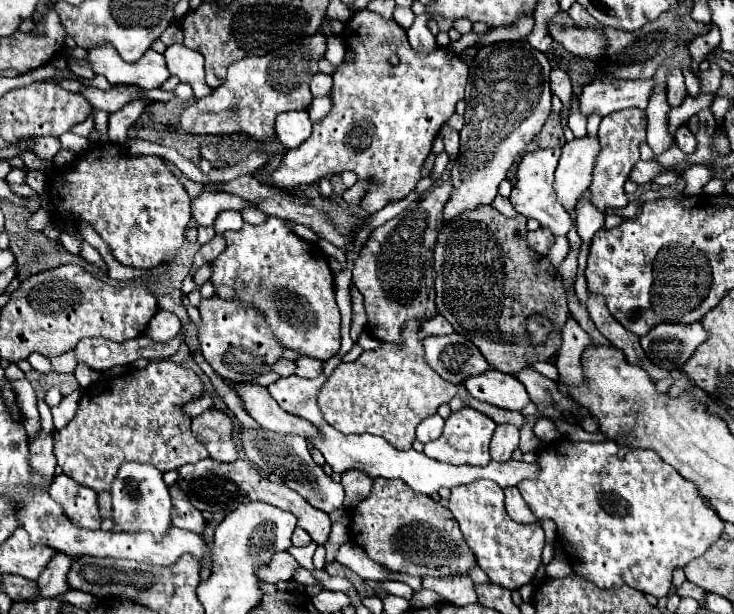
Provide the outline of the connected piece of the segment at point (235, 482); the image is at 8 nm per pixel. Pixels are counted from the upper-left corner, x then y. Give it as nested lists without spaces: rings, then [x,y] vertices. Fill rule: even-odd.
[[[202,459],[198,463],[182,465],[178,469],[178,485],[188,495],[190,503],[198,511],[226,515],[226,513],[234,511],[238,505],[242,505],[244,501],[264,501],[264,503],[270,503],[270,505],[276,505],[284,511],[294,513],[296,519],[298,519],[298,527],[308,531],[308,535],[312,537],[314,543],[324,545],[328,541],[330,527],[332,527],[330,515],[308,505],[308,501],[304,501],[296,491],[288,489],[286,485],[272,483],[272,481],[260,477],[260,473],[246,459],[236,459],[232,463],[218,463],[218,461],[212,461],[212,459]]]

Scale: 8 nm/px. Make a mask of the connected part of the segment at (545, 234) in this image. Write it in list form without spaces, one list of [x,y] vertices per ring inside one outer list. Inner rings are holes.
[[[540,227],[540,229],[536,229],[536,231],[530,231],[530,233],[528,233],[528,243],[530,243],[530,247],[540,255],[545,256],[553,242],[554,233],[552,233],[550,229]]]

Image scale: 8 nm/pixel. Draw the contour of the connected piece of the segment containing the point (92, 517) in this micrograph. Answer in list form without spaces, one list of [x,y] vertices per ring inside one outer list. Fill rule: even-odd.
[[[58,475],[52,479],[52,485],[48,489],[50,497],[58,501],[68,519],[84,529],[98,529],[102,523],[102,517],[98,513],[96,505],[96,491],[72,481],[68,475]],[[86,521],[94,521],[94,527],[88,527]]]

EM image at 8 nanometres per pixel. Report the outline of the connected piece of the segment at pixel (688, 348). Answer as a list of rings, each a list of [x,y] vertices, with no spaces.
[[[694,321],[692,325],[664,323],[656,325],[656,329],[640,337],[640,345],[654,365],[668,371],[680,371],[682,365],[692,357],[696,347],[706,341],[706,337],[708,331],[700,321]]]

